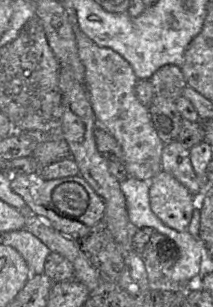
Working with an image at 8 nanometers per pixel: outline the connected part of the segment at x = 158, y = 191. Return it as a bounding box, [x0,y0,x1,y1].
[149,171,197,231]

